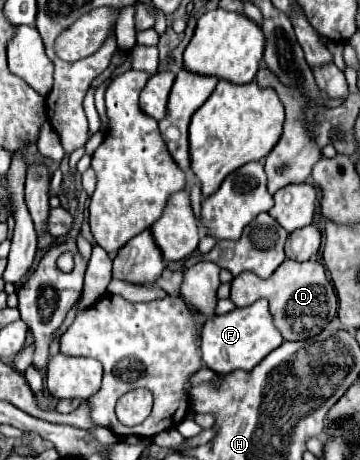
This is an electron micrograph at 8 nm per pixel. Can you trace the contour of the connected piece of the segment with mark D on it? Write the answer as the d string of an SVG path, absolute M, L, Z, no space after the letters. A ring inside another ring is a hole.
M286 259L268 279L260 279L256 273L250 271L234 277L230 299L236 303L236 307L248 307L262 297L270 301L274 323L286 341L304 341L318 335L336 317L338 311L334 287L326 277L324 265L318 261L300 263L294 259Z

